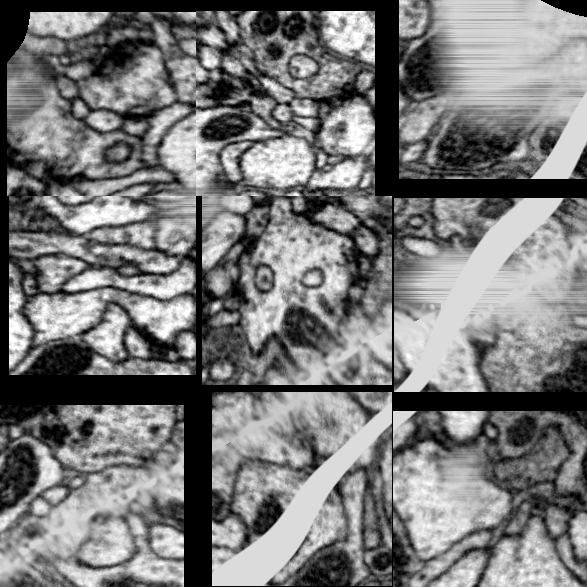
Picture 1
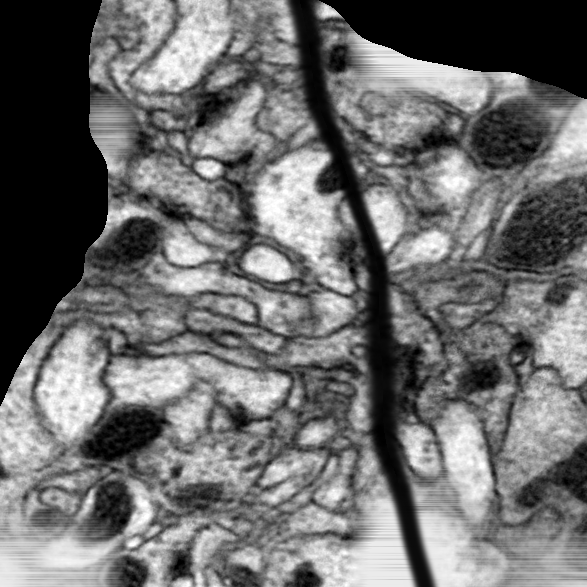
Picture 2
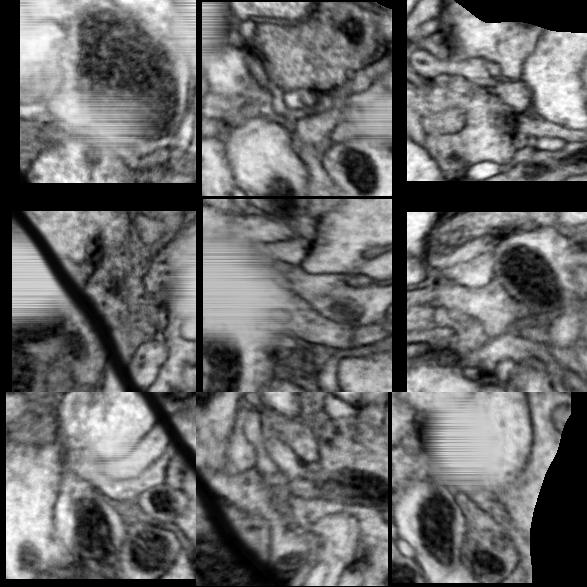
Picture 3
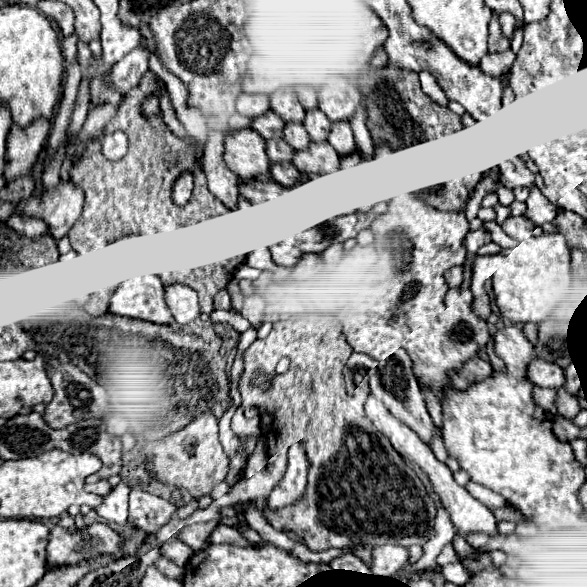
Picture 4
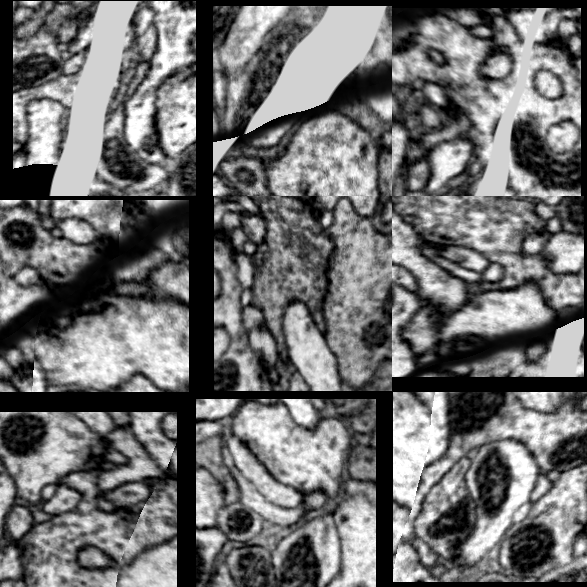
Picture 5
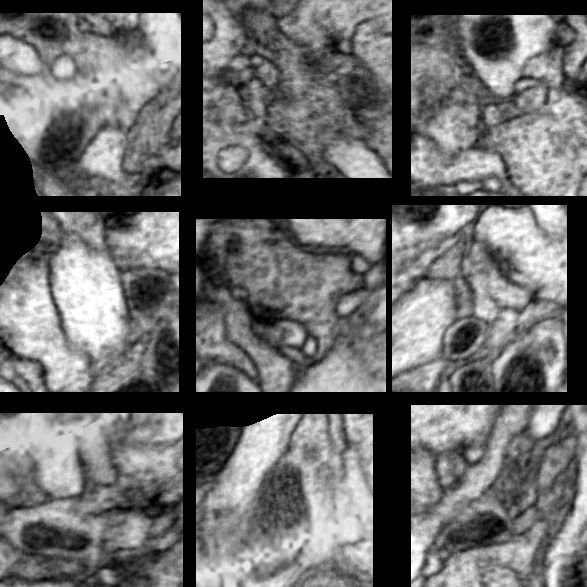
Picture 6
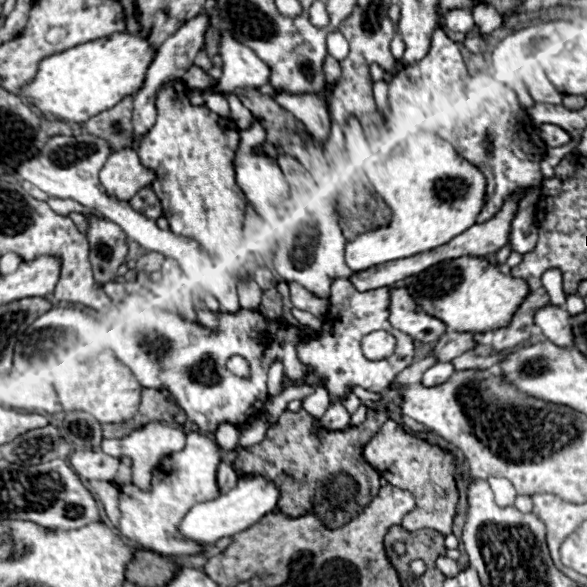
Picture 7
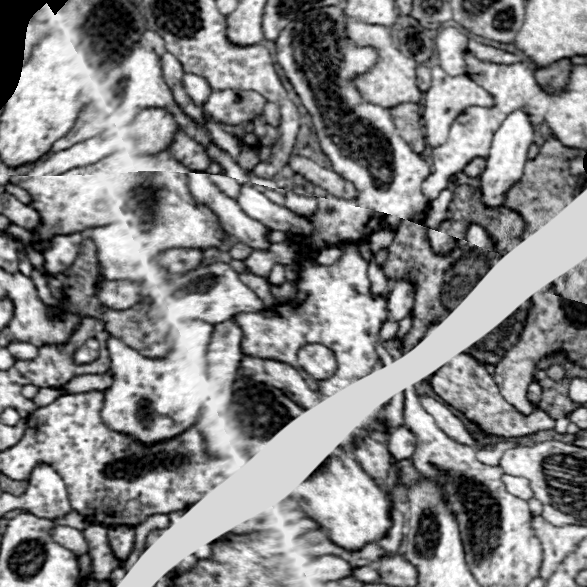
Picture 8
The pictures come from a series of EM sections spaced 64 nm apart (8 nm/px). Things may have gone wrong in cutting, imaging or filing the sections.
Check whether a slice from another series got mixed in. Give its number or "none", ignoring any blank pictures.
4

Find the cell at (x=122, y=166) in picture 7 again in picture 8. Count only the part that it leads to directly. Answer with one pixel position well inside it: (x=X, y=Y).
(x=157, y=127)

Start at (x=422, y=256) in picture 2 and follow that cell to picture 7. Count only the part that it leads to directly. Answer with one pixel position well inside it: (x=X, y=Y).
(x=413, y=324)

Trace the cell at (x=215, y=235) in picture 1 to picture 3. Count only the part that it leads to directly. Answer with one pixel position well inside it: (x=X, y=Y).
(x=306, y=285)

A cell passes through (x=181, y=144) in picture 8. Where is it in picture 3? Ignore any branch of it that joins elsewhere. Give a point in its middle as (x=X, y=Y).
(x=373, y=415)

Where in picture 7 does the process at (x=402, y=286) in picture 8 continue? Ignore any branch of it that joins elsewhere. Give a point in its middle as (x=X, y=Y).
(x=335, y=419)

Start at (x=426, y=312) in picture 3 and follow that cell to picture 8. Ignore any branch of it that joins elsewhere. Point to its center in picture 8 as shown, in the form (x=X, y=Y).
(x=117, y=294)

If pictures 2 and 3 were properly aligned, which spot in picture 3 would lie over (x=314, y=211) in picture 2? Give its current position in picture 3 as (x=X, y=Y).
(x=366, y=211)

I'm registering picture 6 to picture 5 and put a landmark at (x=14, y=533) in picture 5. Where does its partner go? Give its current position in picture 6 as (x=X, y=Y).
(x=492, y=130)

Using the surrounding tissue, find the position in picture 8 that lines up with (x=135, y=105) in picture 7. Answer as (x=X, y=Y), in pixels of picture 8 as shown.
(x=70, y=148)

